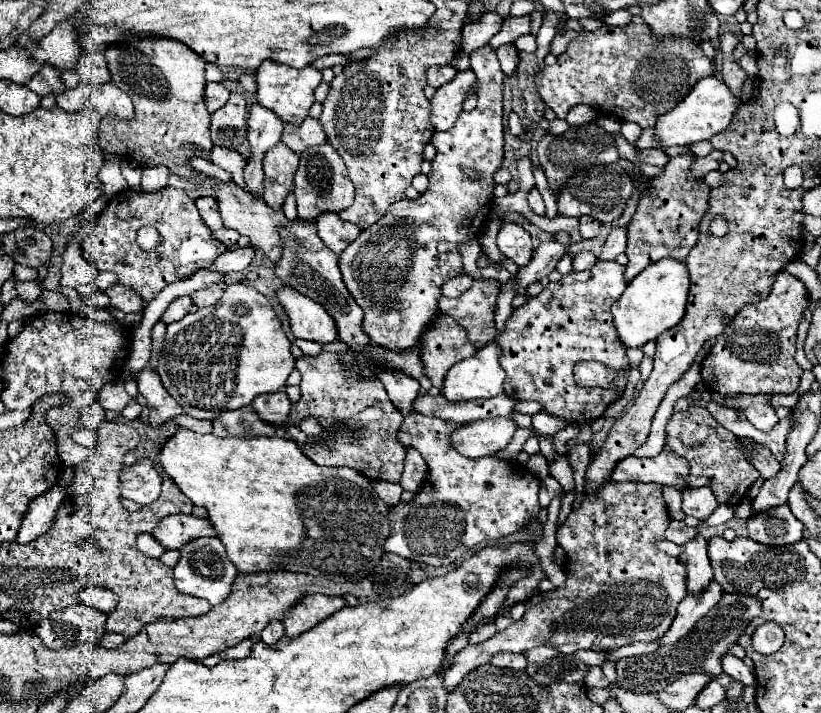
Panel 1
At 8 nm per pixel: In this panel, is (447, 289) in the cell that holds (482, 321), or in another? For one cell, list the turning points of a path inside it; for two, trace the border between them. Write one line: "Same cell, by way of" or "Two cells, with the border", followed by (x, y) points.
Two cells, with the border (442, 296), (448, 298), (457, 298), (461, 295), (464, 295), (465, 291), (468, 291), (471, 288), (473, 279)

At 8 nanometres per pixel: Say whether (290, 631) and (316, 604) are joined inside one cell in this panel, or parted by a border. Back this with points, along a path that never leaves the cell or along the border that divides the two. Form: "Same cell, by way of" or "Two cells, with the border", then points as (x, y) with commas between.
Same cell, by way of (295, 616), (302, 614)

